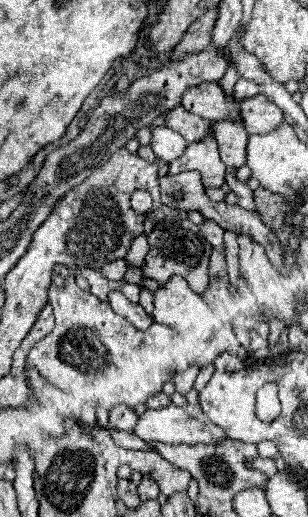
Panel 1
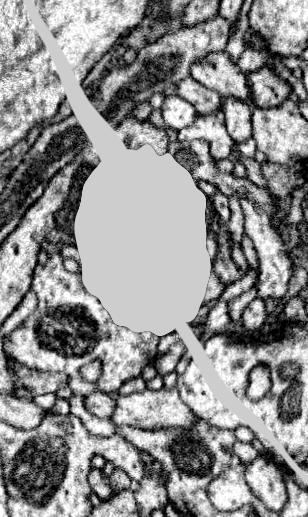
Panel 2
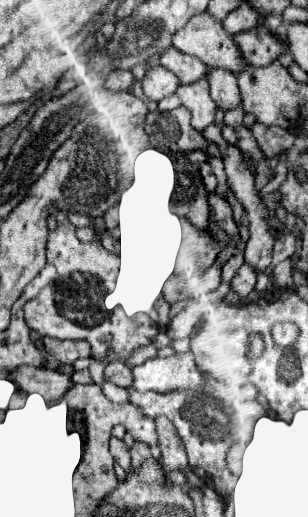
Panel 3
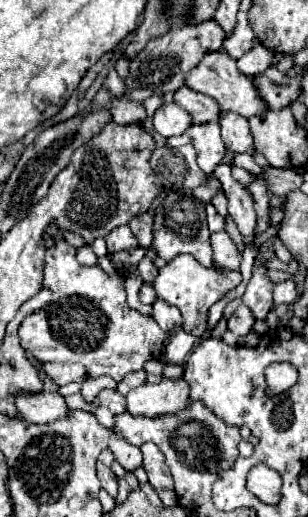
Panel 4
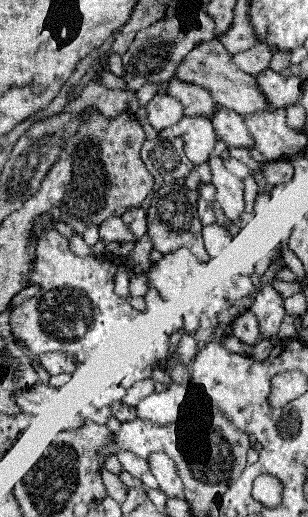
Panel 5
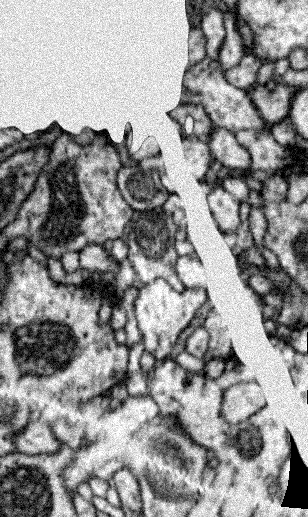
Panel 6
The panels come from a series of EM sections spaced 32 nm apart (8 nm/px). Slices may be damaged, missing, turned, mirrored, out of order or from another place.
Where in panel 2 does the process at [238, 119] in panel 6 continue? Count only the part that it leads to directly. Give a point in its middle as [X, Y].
[216, 72]

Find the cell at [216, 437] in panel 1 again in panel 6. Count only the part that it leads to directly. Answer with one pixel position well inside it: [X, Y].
[133, 413]

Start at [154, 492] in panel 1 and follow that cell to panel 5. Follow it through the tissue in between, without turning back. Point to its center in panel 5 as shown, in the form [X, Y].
[135, 496]

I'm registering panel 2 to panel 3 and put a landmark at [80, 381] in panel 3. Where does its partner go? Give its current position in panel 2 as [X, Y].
[59, 412]

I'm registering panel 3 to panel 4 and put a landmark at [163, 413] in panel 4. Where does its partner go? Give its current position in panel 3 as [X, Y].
[172, 385]

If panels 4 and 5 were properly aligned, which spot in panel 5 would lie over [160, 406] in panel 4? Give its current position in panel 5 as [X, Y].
[170, 416]

